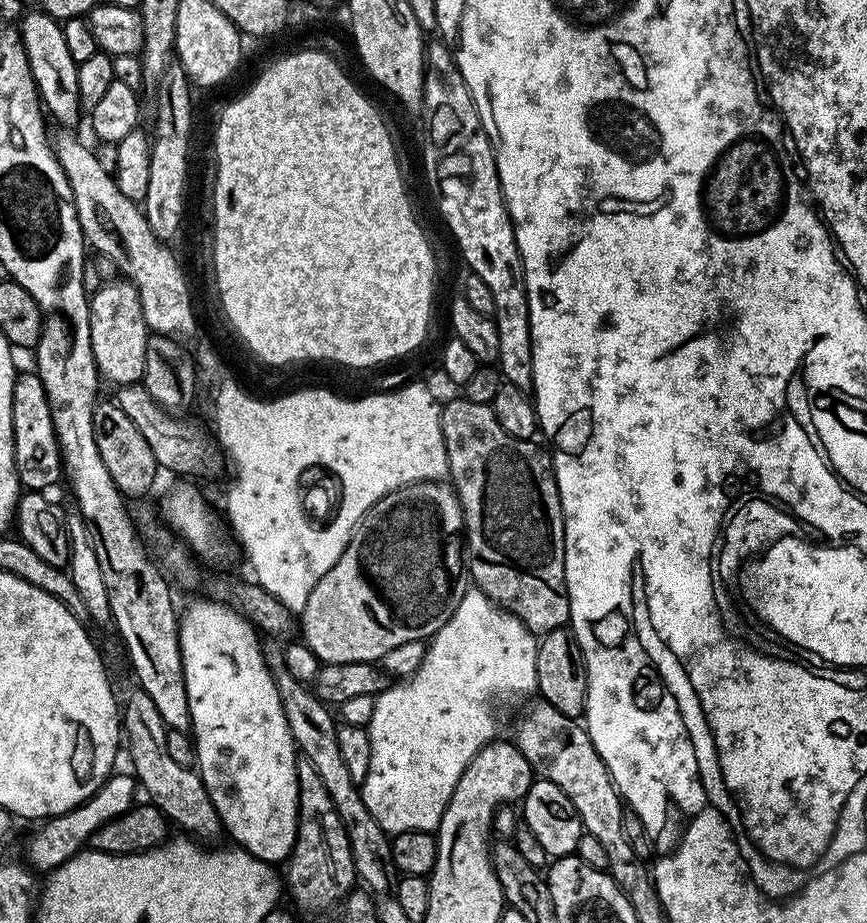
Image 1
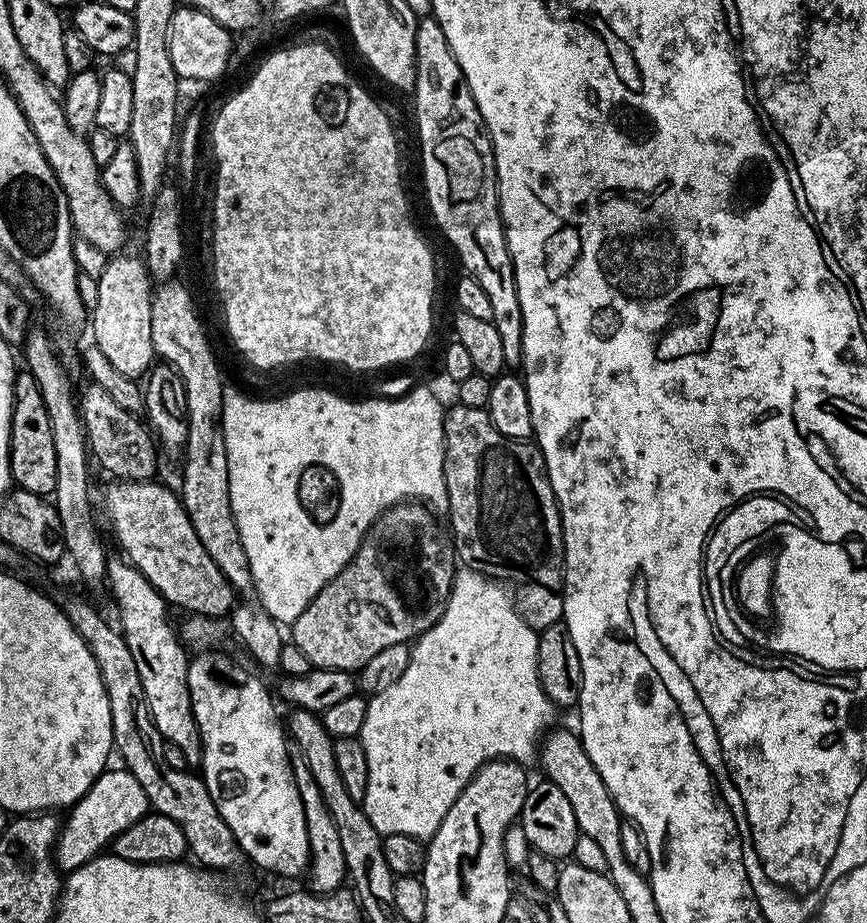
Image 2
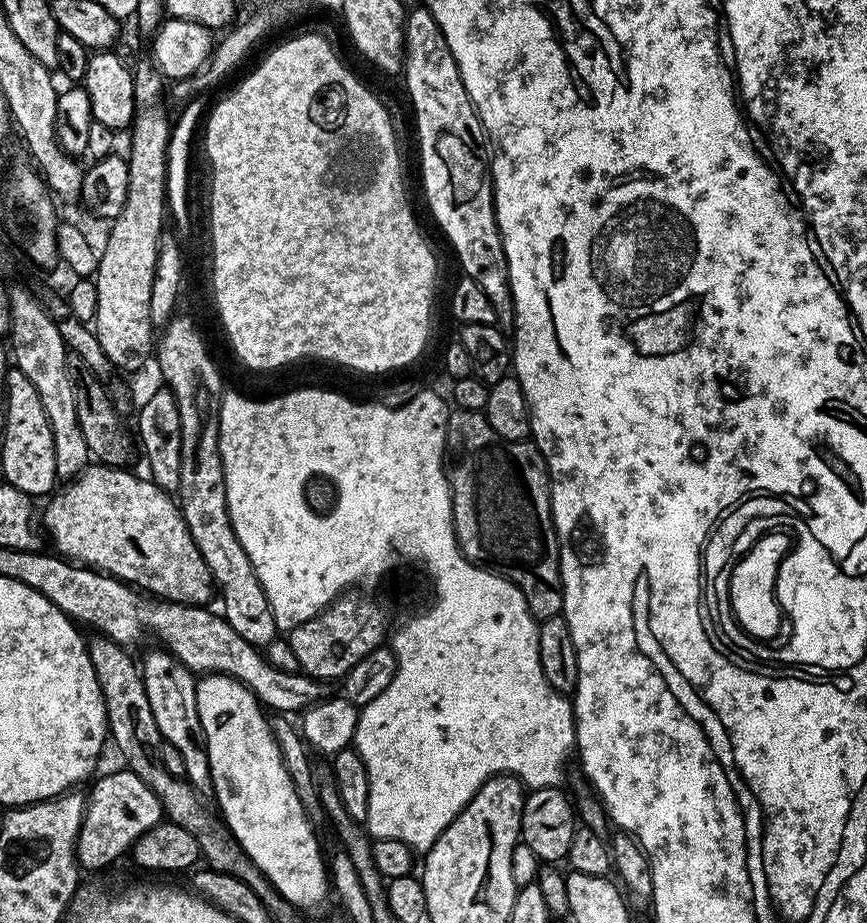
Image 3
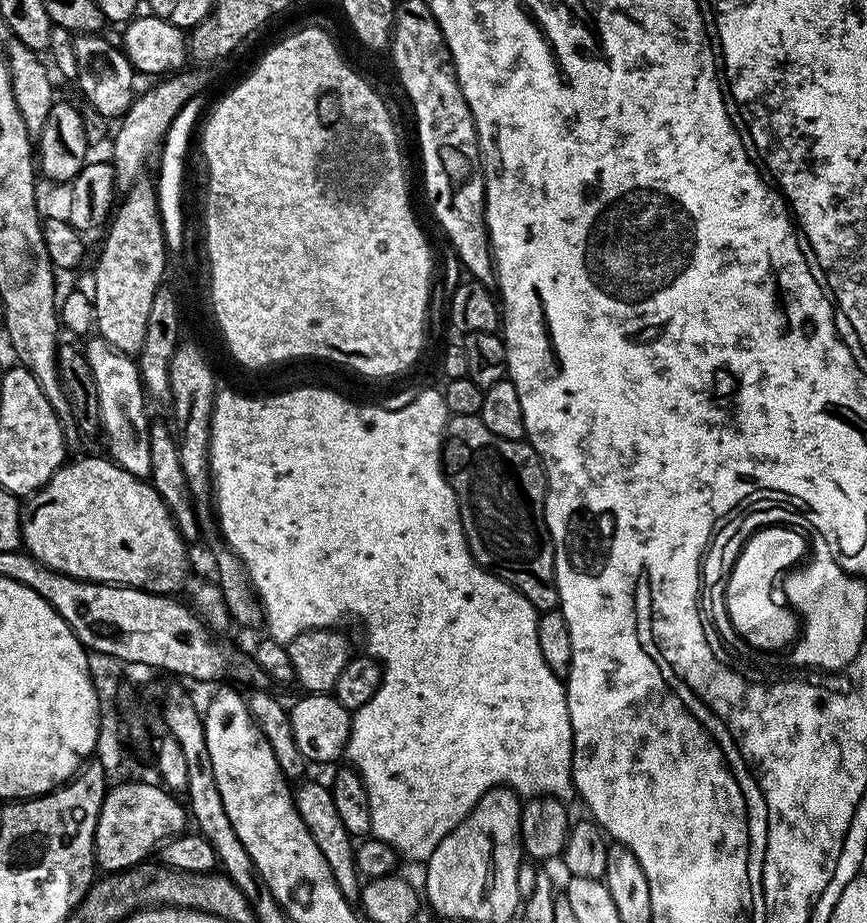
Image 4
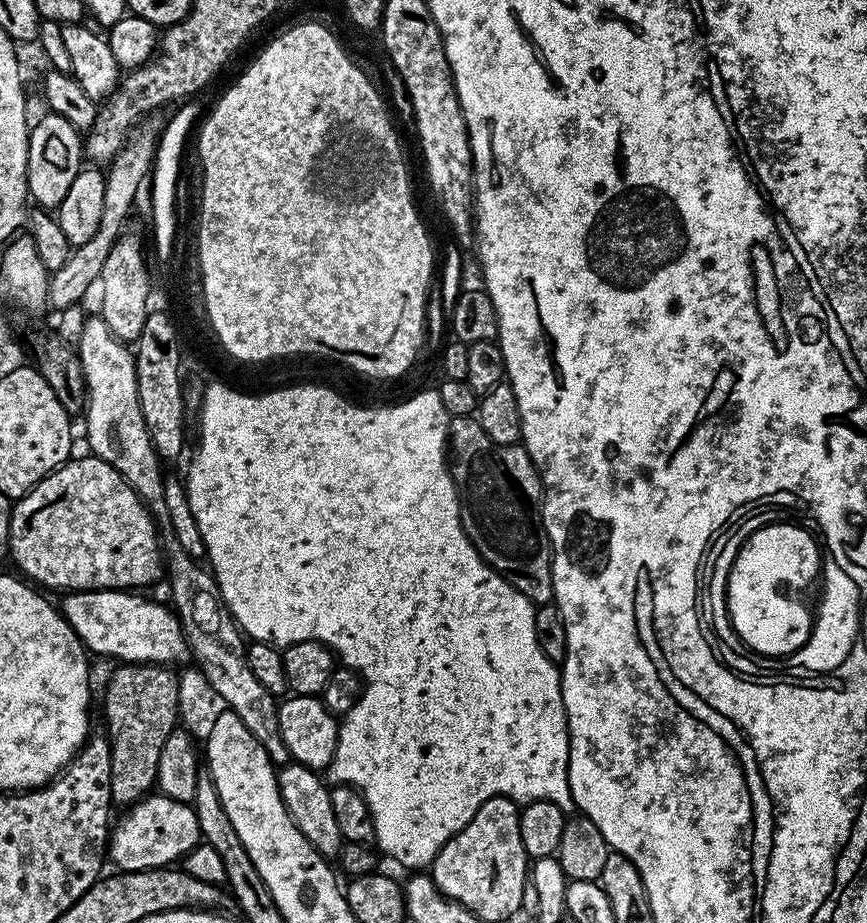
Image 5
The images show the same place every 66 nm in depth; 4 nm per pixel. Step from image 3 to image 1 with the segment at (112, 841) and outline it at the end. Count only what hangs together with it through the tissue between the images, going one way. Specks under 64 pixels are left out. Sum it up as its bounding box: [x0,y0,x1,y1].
[27,774,138,874]

